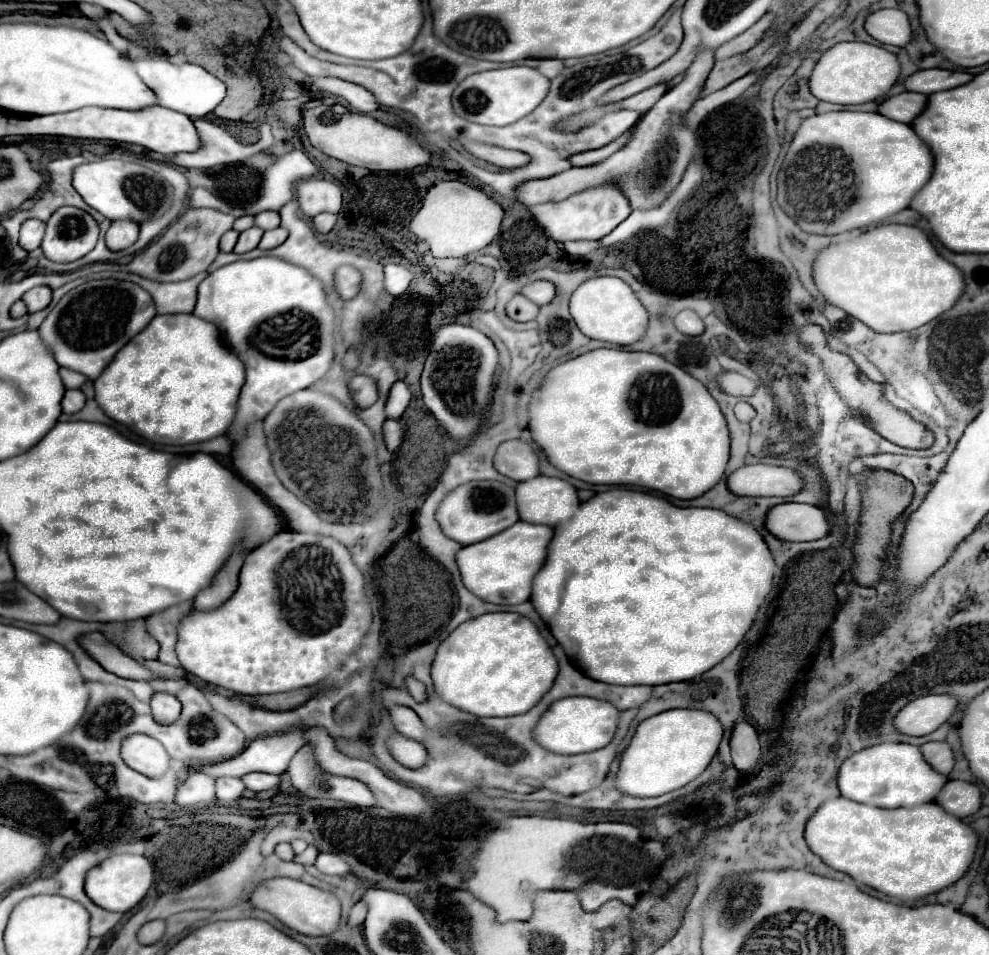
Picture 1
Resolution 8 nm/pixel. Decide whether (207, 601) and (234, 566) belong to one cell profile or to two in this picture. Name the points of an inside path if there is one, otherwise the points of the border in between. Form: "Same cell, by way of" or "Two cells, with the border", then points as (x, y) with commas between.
Same cell, by way of (225, 585)

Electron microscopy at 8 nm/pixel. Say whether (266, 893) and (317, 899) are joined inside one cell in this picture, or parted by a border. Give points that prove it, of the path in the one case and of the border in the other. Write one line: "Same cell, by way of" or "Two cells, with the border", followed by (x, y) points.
Same cell, by way of (292, 901)

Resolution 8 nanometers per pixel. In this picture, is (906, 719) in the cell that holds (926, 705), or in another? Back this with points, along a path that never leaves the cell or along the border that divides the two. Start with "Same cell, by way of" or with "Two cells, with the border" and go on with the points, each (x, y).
Same cell, by way of (916, 710)

